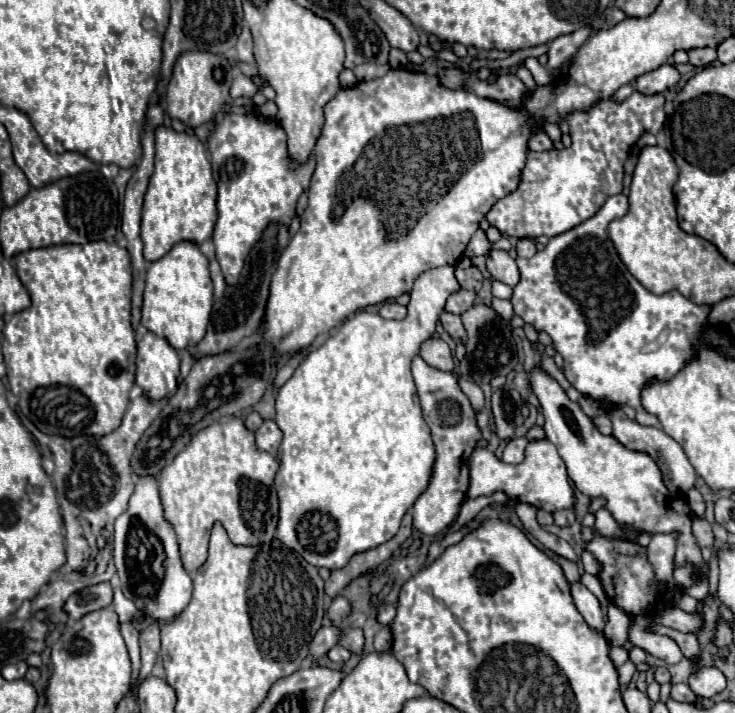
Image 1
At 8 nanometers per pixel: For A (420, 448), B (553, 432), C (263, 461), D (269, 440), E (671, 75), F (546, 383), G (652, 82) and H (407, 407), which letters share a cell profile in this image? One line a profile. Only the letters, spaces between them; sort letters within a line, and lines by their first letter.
A H
B F
C
D
E G

